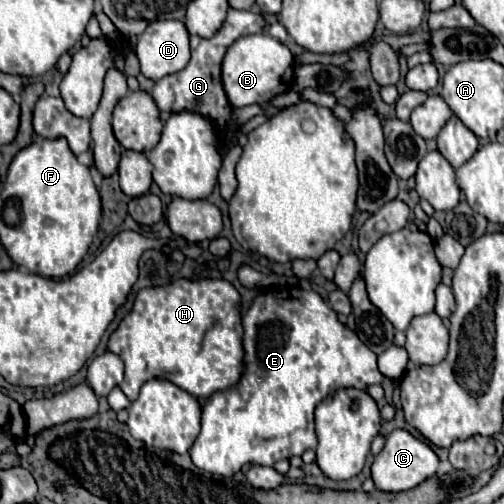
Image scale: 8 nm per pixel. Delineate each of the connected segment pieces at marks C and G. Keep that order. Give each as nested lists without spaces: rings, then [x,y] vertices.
[[[393,430],[385,440],[383,450],[375,456],[375,462],[371,466],[371,478],[373,478],[377,490],[405,492],[405,490],[419,486],[421,482],[429,480],[431,476],[435,476],[437,468],[439,468],[439,458],[431,450],[429,444],[415,438],[407,430]]]
[[[229,8],[229,16],[225,20],[225,24],[221,26],[221,32],[217,32],[217,36],[205,40],[199,36],[191,36],[191,60],[189,64],[175,74],[169,74],[161,80],[155,82],[155,88],[151,92],[155,104],[159,106],[159,110],[167,110],[167,112],[181,112],[181,110],[191,110],[197,112],[205,118],[209,118],[211,122],[215,122],[215,126],[219,128],[221,136],[227,134],[227,122],[231,116],[231,106],[227,102],[225,90],[221,86],[221,60],[227,52],[227,48],[241,36],[249,36],[249,34],[257,34],[263,28],[263,16],[249,12],[249,10],[235,10]]]

